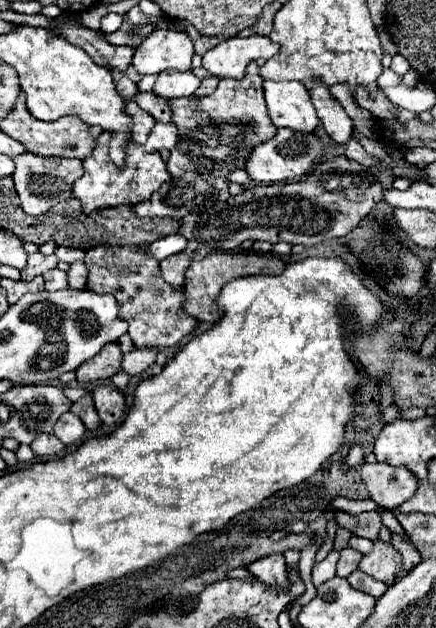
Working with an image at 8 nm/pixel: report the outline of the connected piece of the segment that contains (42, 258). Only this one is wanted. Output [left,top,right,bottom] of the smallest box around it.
[21,253,57,281]

